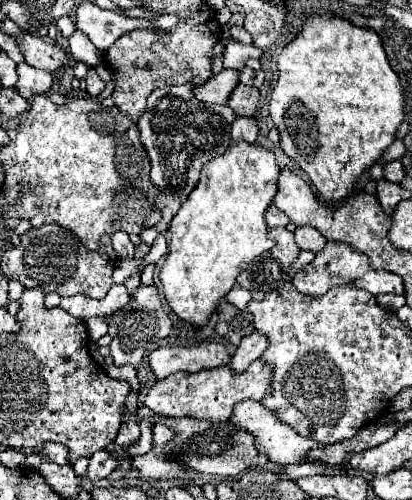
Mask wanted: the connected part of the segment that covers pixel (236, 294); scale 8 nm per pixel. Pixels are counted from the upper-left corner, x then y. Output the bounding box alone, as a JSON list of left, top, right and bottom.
[226,285,252,309]

